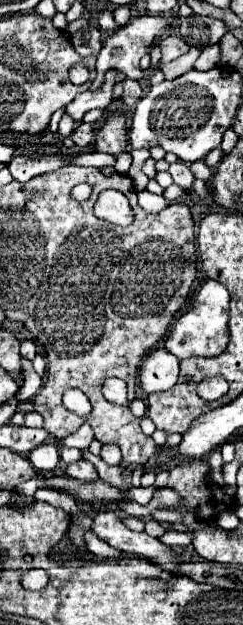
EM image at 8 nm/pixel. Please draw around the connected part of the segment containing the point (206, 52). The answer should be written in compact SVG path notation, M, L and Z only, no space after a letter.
M215 43L215 45L205 47L205 49L201 51L201 57L197 59L195 69L207 71L209 67L217 67L217 65L219 65L219 59L221 59L221 51L219 51L219 43Z

